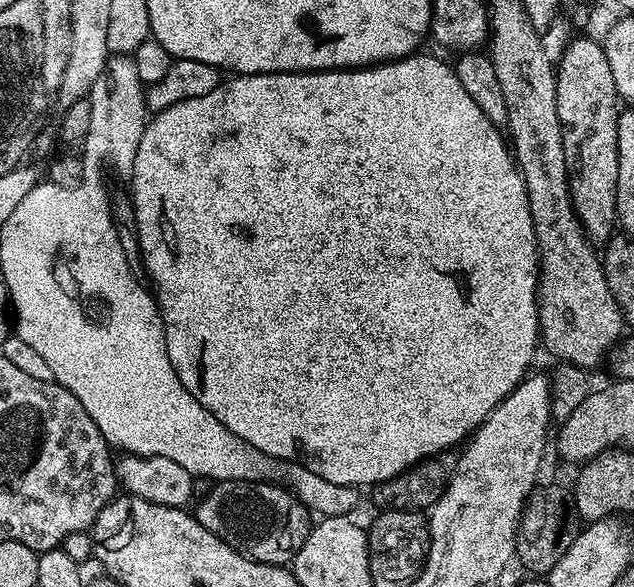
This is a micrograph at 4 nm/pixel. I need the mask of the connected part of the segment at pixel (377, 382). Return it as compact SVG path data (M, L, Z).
M415 52L394 62L381 62L379 66L360 66L353 70L240 74L227 77L230 78L227 82L226 79L219 81L218 86L205 96L196 96L192 100L184 100L180 104L172 104L157 111L147 121L144 136L140 136L140 144L132 156L134 175L130 178L130 186L134 189L133 221L138 228L142 263L146 266L145 277L150 278L149 285L162 315L162 327L166 329L168 360L172 360L172 368L176 368L180 384L184 384L184 388L188 388L188 392L192 392L192 396L196 396L196 400L200 400L200 404L208 412L212 412L212 416L216 416L216 420L220 420L220 424L224 424L228 432L252 444L252 448L264 452L269 458L277 458L279 462L299 462L301 466L308 468L308 472L316 472L316 476L324 476L324 480L332 480L332 484L374 488L379 482L386 482L428 458L441 455L441 450L446 450L457 442L465 443L489 414L516 389L519 382L527 377L526 365L533 360L534 349L539 349L540 346L538 245L536 232L532 228L532 212L528 208L526 185L518 171L518 163L514 161L503 131L494 126L466 93L457 79L453 65L422 53Z

